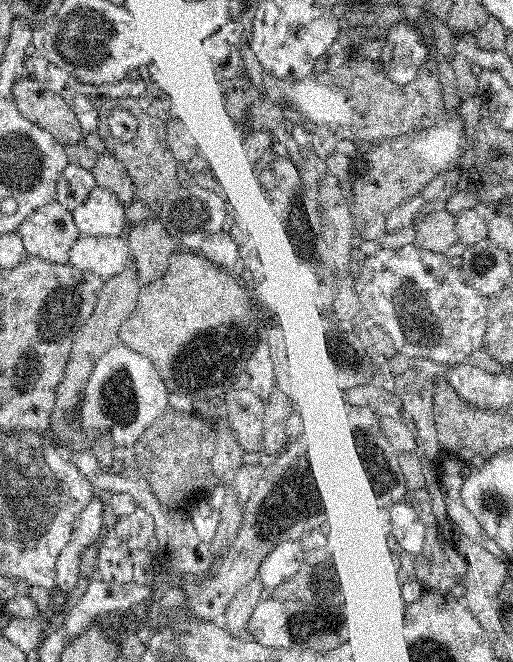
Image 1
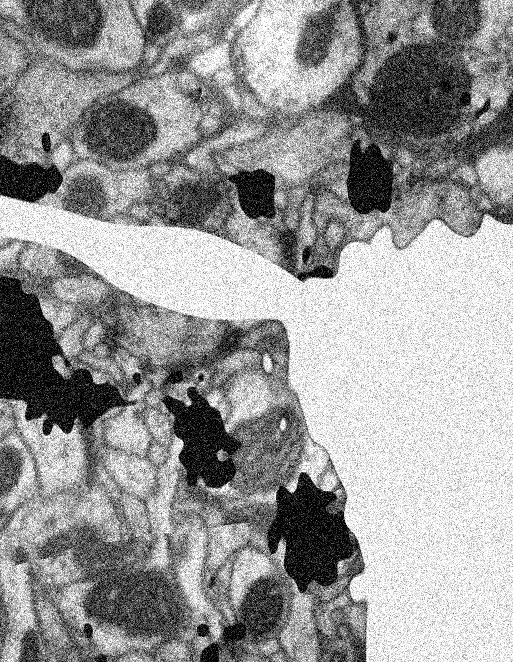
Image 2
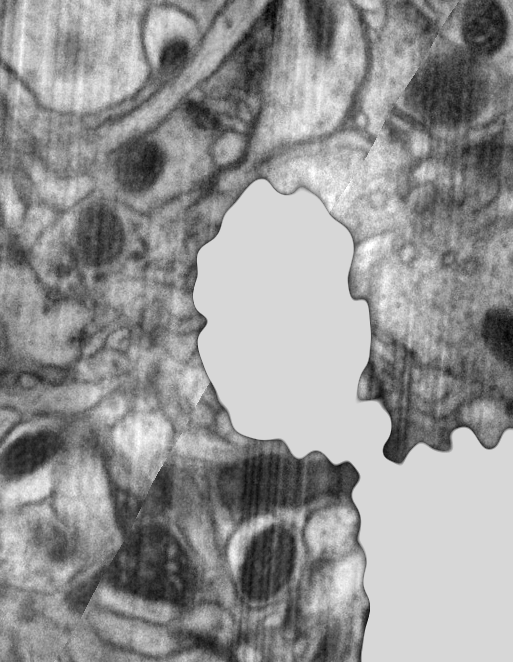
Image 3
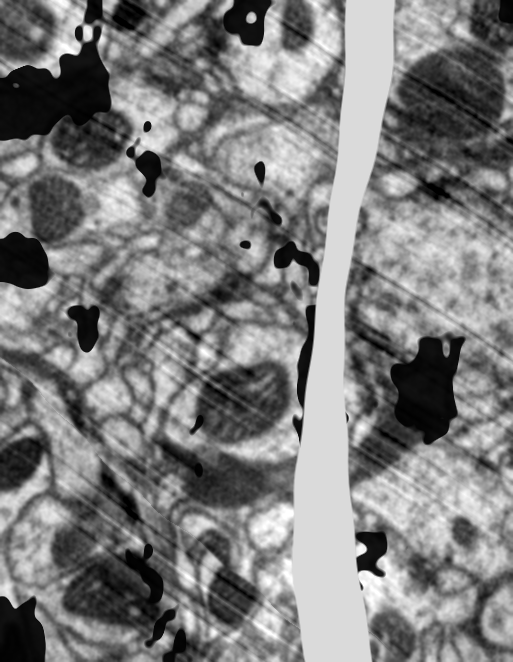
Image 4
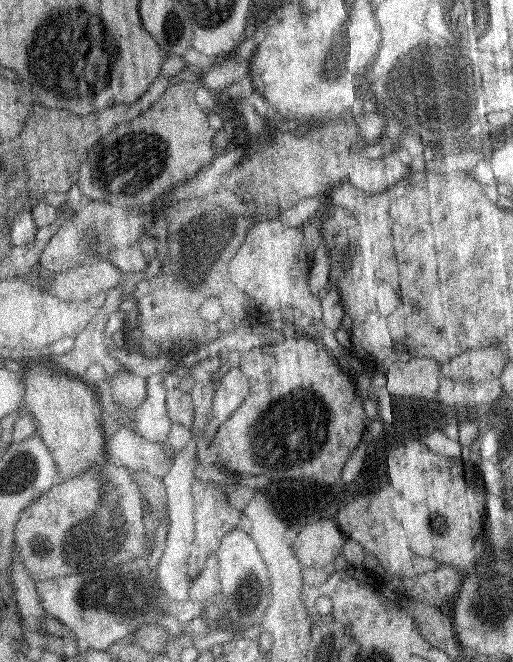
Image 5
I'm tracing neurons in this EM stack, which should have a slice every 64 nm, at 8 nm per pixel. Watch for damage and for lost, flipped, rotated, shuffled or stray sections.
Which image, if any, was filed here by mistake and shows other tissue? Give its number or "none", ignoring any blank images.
1

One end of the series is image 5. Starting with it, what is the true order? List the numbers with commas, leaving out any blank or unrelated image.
5, 2, 4, 3

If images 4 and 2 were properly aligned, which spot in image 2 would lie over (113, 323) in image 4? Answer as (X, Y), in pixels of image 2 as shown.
(129, 365)

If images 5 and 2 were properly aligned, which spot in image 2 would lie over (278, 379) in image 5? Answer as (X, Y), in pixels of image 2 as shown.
(254, 400)

